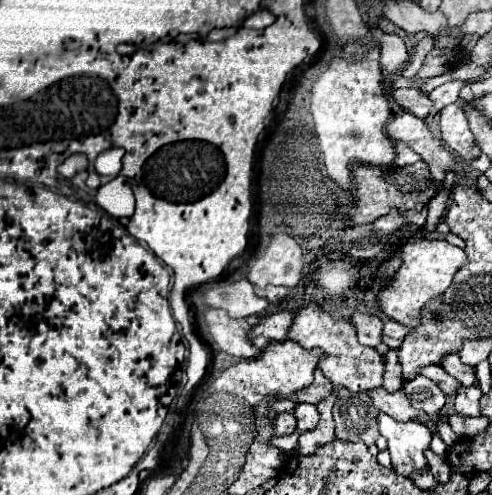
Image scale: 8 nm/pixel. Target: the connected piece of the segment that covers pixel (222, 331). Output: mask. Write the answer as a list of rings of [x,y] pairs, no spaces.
[[[209,308],[205,314],[205,322],[209,326],[209,336],[215,342],[215,346],[231,356],[237,358],[253,358],[259,354],[259,350],[253,346],[249,332],[253,328],[251,320],[241,318],[229,318],[225,310]]]

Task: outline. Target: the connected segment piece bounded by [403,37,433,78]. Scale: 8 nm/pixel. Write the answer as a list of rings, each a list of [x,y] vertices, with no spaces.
[[[426,37],[421,40],[413,50],[409,66],[403,70],[403,76],[407,76],[407,78],[413,78],[413,76],[419,72],[419,68],[421,68],[421,64],[423,64],[423,60],[425,60],[425,57],[428,55],[432,48],[432,37]]]

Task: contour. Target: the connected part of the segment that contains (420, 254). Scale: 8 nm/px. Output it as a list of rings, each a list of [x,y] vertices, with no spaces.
[[[421,238],[417,242],[407,242],[401,248],[403,264],[395,274],[393,282],[379,290],[379,308],[393,320],[405,326],[419,326],[421,324],[421,310],[435,298],[441,298],[445,290],[451,286],[453,276],[461,266],[467,264],[465,250],[445,242],[445,240],[427,240]]]

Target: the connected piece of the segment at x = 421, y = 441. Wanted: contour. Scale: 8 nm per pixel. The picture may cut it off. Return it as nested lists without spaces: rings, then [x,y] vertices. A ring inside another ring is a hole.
[[[379,414],[379,432],[389,442],[391,464],[397,474],[411,478],[427,468],[425,450],[433,434],[423,422],[397,422],[387,414]]]

